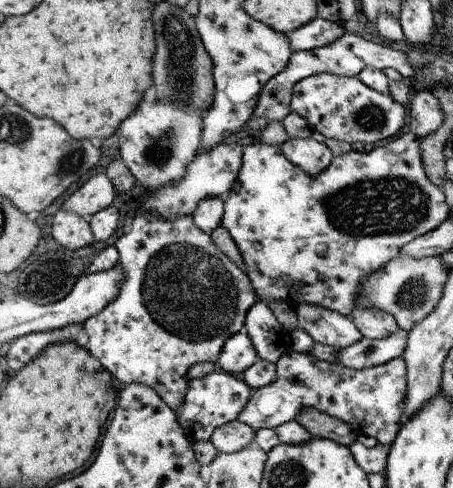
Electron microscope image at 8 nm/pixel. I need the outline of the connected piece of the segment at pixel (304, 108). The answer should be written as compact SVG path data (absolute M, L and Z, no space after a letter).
M322 73L302 78L293 89L292 111L305 118L312 131L348 144L380 142L396 135L406 122L403 104L390 95L372 90L356 75L346 77Z

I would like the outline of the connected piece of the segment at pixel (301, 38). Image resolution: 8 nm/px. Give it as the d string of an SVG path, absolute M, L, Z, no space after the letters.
M316 17L300 29L288 33L288 42L293 44L294 51L312 50L316 47L328 46L346 34L342 24Z

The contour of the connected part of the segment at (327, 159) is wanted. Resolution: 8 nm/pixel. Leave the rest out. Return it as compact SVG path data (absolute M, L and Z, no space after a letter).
M312 137L289 138L280 147L294 166L314 176L328 169L334 158L325 143L320 143Z

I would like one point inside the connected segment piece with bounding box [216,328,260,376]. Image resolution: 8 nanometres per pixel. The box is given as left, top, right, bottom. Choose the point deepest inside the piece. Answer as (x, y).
(238, 354)

